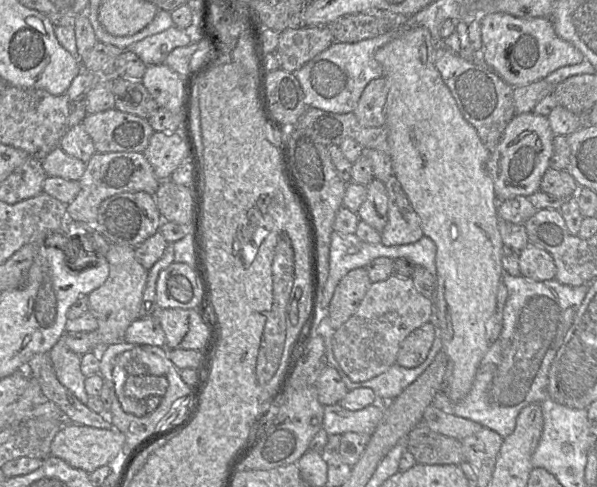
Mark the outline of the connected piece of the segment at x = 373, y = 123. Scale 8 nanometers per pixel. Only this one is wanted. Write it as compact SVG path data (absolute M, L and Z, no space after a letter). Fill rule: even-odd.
M384 77L373 79L366 85L353 111L362 126L380 127L385 124L387 94L388 82Z

